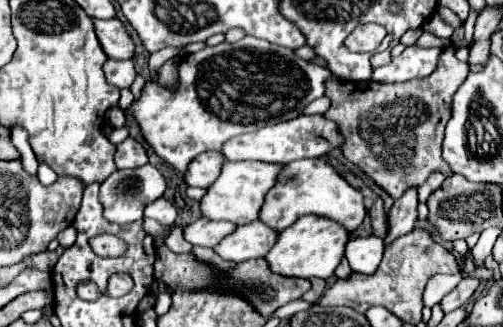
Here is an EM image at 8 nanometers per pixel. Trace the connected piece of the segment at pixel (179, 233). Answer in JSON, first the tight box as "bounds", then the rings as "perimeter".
{"bounds":[166,227,192,253],"perimeter":[[[176,227],[176,229],[170,233],[170,237],[166,239],[166,245],[168,245],[170,251],[174,251],[174,253],[190,253],[190,251],[192,251],[192,243],[188,243],[188,241],[184,239],[182,227]]]}

